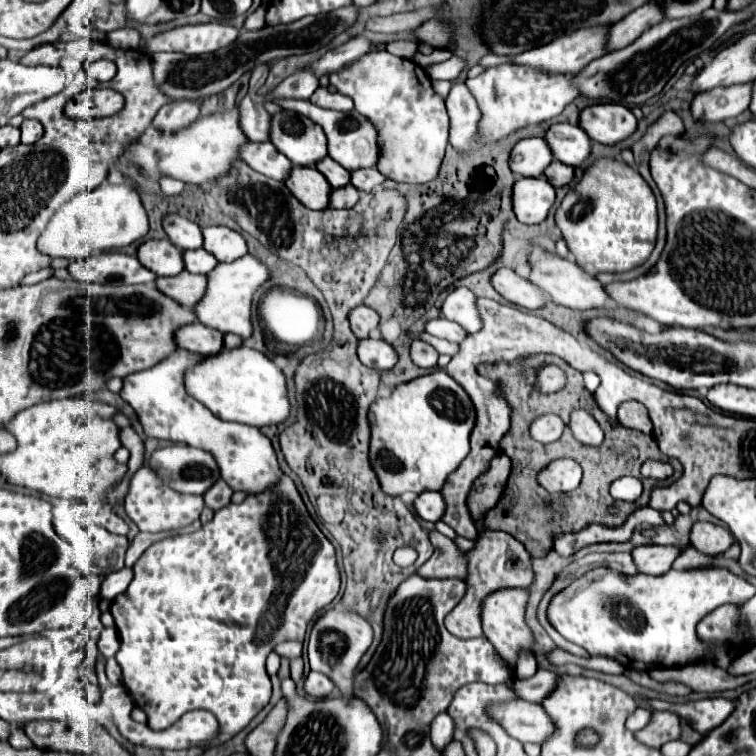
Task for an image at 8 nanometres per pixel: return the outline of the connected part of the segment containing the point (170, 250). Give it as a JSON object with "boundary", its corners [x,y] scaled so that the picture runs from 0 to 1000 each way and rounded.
{"boundary":[[[197,316],[187,321],[181,329],[181,340],[189,353],[210,366],[237,364],[245,356],[239,332],[224,316]]]}

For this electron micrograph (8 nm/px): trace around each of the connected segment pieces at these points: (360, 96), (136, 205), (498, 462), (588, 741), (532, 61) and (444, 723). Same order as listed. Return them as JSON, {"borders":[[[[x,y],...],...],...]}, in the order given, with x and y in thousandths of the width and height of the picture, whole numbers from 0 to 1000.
{"borders":[[[[491,67],[472,78],[464,89],[456,94],[440,97],[438,112],[467,131],[470,147],[485,155],[493,168],[499,171],[499,192],[501,192],[501,210],[496,224],[509,231],[512,237],[520,237],[525,242],[567,242],[573,234],[578,234],[581,218],[589,205],[591,194],[591,179],[594,179],[594,155],[589,144],[589,134],[573,120],[570,104],[565,94],[560,94],[554,86],[549,86],[541,78],[522,75],[512,67]]],[[[136,242],[134,247],[104,255],[94,266],[89,266],[65,292],[60,306],[49,319],[49,329],[67,340],[67,343],[115,343],[126,332],[144,332],[168,327],[176,319],[184,319],[194,311],[197,292],[189,276],[189,269],[179,250],[168,242],[163,245],[144,245]]],[[[660,599],[647,610],[647,620],[626,636],[626,644],[618,655],[618,671],[626,687],[636,687],[647,673],[657,668],[657,660],[668,647],[673,623],[676,623],[673,604]]],[[[771,964],[771,967],[763,972],[761,980],[769,983],[769,988],[784,988],[784,985],[792,980],[792,972],[790,972],[790,967],[784,967],[784,964]]],[[[795,33],[795,36],[771,36],[758,41],[758,46],[742,46],[737,52],[731,52],[731,57],[700,65],[689,73],[681,75],[684,86],[702,86],[710,91],[721,91],[726,97],[763,97],[771,89],[776,89],[784,78],[792,78],[795,73],[803,70],[800,60],[806,54],[806,33]]],[[[581,943],[570,954],[570,983],[578,993],[586,993],[597,978],[599,978],[599,951],[594,951],[591,943]]]]}

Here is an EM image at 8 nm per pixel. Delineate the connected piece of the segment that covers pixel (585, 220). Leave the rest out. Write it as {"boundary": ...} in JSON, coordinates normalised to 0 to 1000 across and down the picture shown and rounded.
{"boundary":[[[787,210],[769,239],[745,261],[734,279],[734,295],[769,356],[779,361],[824,361],[845,353],[866,327],[866,258],[856,239],[827,213]]]}

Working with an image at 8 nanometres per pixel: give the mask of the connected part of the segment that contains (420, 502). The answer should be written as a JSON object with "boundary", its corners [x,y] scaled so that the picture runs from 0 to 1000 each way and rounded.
{"boundary":[[[562,649],[562,652],[552,655],[552,660],[546,663],[546,673],[557,687],[575,692],[589,679],[589,663],[583,660],[583,652]]]}

